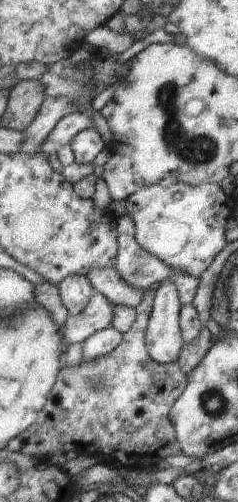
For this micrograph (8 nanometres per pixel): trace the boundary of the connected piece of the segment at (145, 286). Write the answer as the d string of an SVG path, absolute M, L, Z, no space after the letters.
M129 215L119 219L118 233L120 247L115 269L125 283L147 292L151 285L176 277L177 270L141 245L136 237L135 223Z

